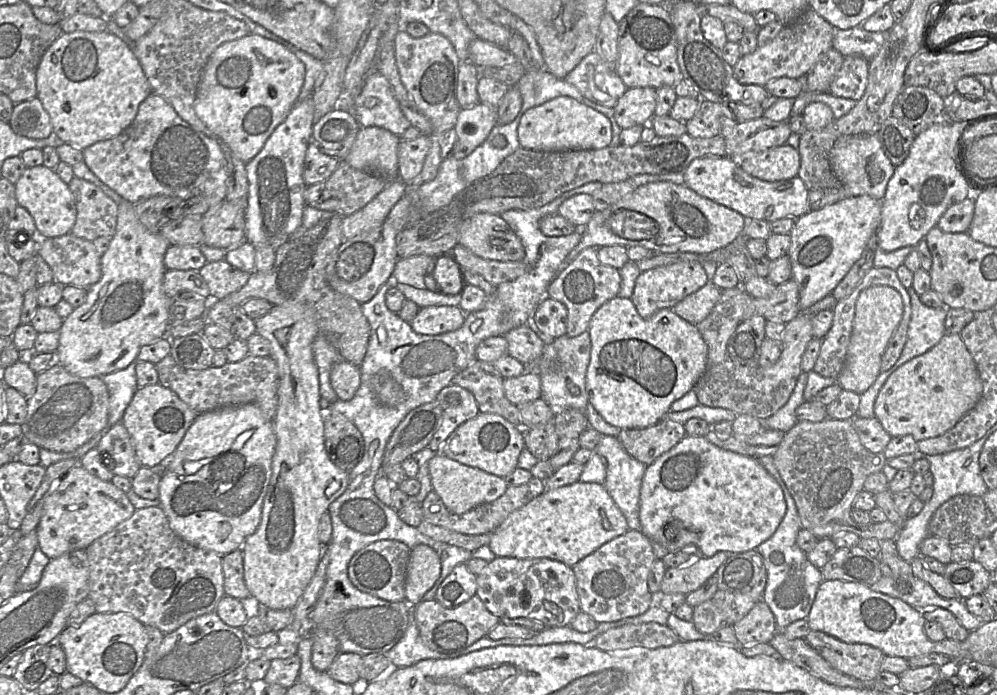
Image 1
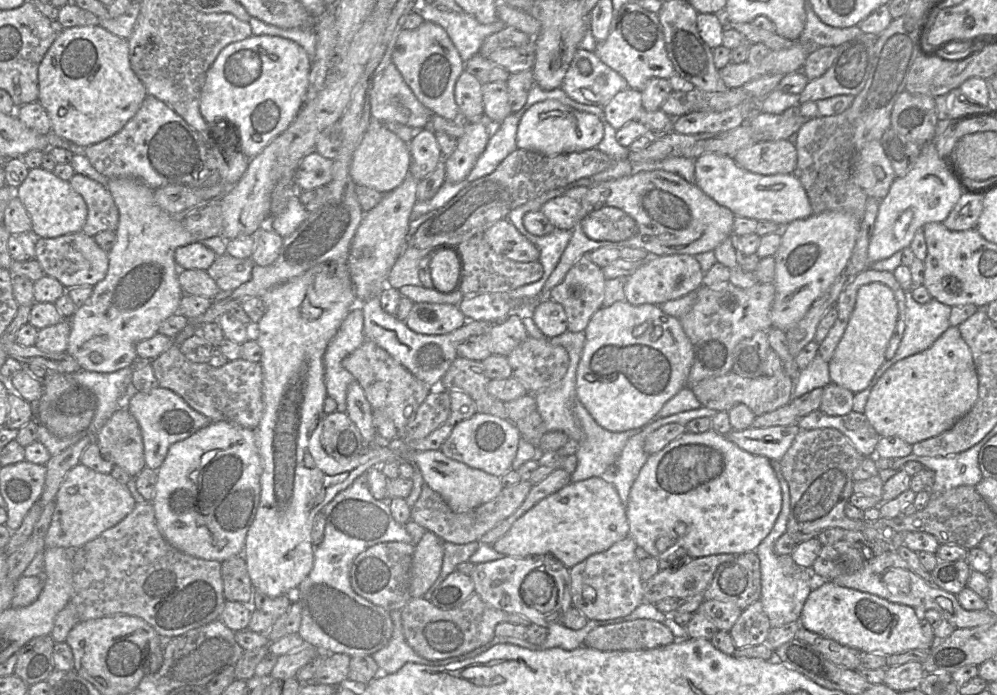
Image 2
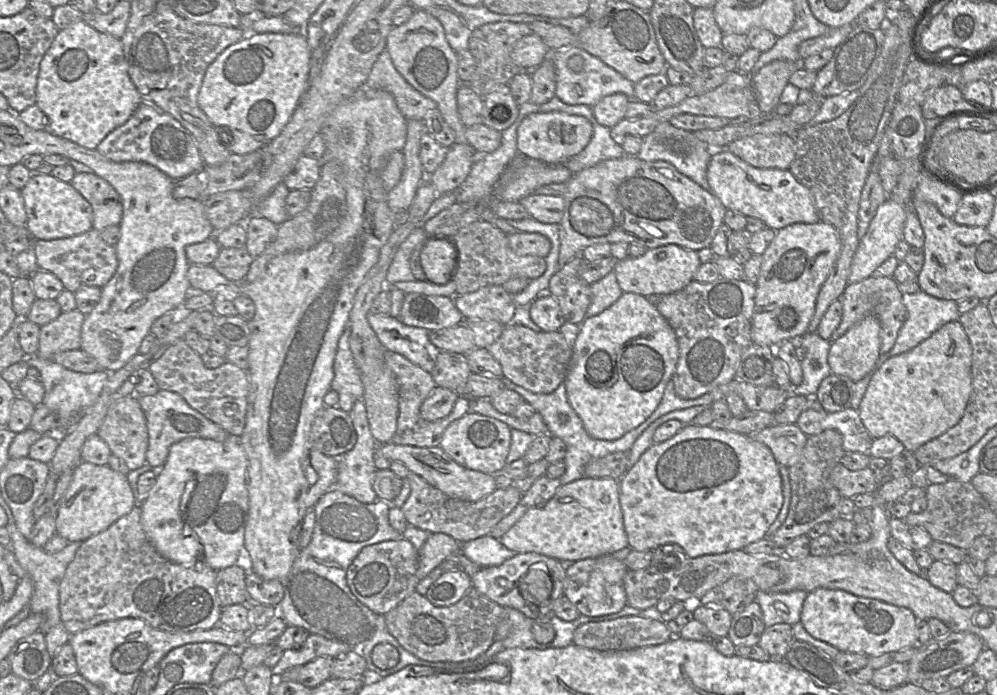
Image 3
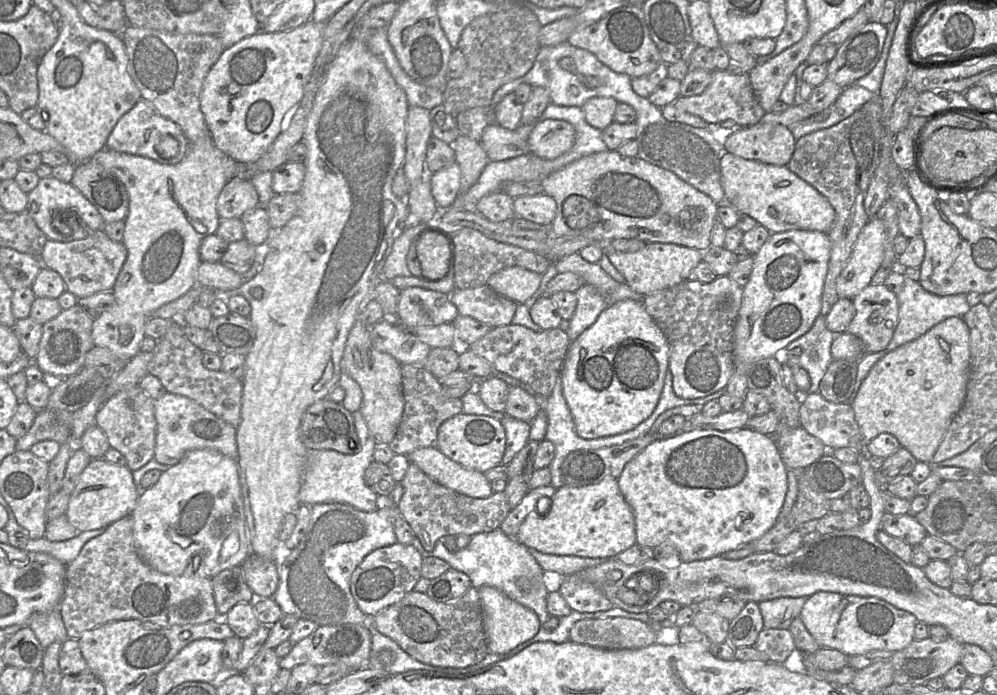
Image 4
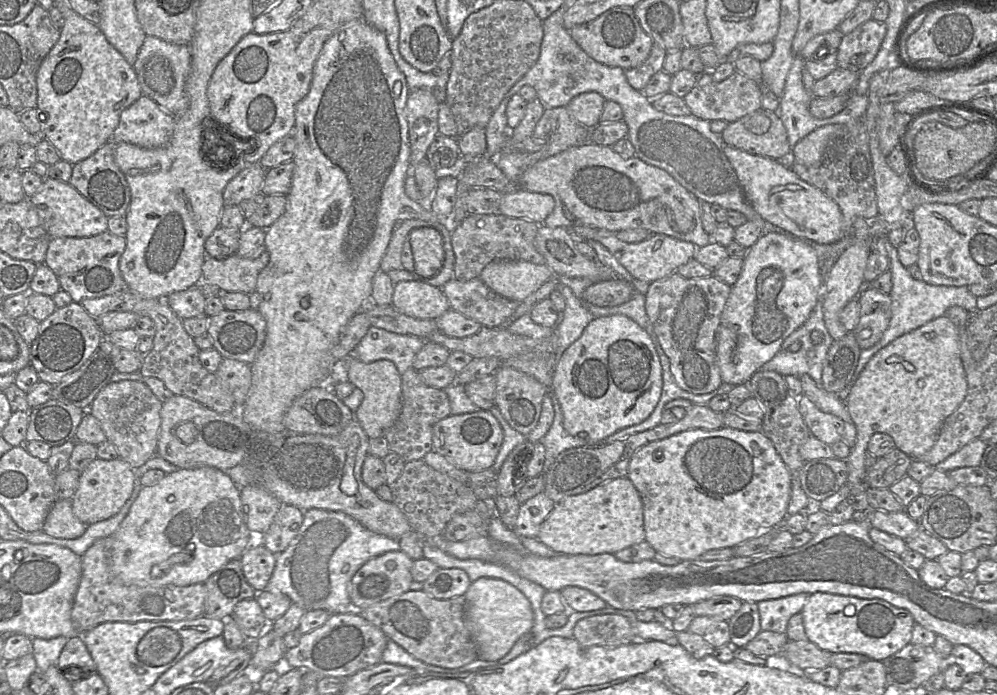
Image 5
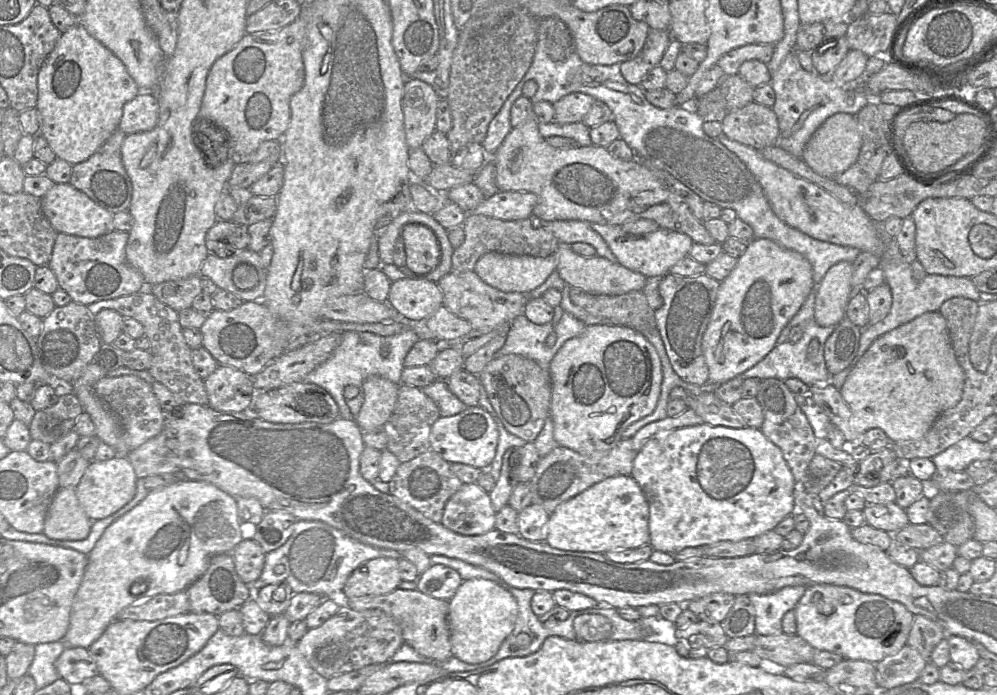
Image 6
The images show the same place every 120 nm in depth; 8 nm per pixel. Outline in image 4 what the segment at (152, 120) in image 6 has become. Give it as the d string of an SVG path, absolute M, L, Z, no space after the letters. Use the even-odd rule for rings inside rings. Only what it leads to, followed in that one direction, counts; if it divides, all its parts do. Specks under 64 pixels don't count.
M141 99L117 122L106 142L106 149L147 157L162 164L177 164L186 156L189 145L184 132L175 122L158 113L151 102ZM161 145L171 146L168 153L165 154L165 148L159 148Z

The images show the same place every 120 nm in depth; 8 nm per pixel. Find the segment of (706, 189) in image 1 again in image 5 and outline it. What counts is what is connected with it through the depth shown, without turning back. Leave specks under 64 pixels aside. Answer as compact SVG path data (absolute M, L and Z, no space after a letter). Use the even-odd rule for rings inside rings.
M727 144L724 145L724 152L737 174L746 199L767 222L789 235L819 244L832 244L846 237L846 222L838 204L819 188L802 180L784 162L750 154Z

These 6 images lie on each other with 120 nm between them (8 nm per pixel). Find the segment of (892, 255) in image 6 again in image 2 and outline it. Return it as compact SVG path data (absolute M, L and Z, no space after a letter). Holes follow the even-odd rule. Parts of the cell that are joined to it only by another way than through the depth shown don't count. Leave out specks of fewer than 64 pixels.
M907 290L905 292L905 330L903 337L899 344L899 347L891 360L885 360L880 368L876 371L874 377L870 381L868 387L861 392L858 392L854 395L853 408L852 410L857 413L864 413L866 402L868 397L878 382L880 377L895 363L898 361L912 356L914 354L920 353L928 349L950 326L949 317L950 317L951 307L940 303L936 299L931 299L929 302L920 304L916 302L912 295L911 291Z

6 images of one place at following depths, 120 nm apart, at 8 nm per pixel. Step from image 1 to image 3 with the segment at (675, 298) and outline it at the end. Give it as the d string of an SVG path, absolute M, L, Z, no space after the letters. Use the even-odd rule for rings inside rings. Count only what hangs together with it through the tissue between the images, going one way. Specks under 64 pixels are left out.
M665 245L647 249L640 257L617 261L612 272L615 273L623 293L635 293L645 297L662 297L685 288L694 280L701 264L698 251L685 249L678 245Z

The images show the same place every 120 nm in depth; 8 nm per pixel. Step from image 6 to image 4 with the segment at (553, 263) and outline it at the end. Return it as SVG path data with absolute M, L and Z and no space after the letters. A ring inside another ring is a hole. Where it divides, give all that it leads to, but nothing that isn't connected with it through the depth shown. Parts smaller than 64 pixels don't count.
M512 266L491 275L487 285L517 304L529 305L538 296L541 279L542 274Z

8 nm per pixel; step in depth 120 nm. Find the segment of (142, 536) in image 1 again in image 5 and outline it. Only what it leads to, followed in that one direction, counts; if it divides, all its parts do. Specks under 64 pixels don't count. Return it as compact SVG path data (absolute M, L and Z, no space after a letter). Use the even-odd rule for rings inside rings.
M113 536L95 541L82 555L82 573L71 610L71 620L78 634L86 633L104 622L181 621L204 614L204 583L162 587L125 585L112 571Z

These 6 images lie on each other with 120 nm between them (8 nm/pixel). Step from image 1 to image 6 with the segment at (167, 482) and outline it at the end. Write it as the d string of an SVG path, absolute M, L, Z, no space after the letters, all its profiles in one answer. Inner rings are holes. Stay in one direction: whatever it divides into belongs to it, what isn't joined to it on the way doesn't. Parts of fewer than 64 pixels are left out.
M183 478L170 486L149 491L139 504L103 532L87 556L85 573L71 609L70 625L61 641L66 647L88 649L124 608L158 594L185 591L204 575L214 557L232 553L243 540L241 524L237 498L208 482ZM142 582L147 582L147 590L142 594L132 595L131 586L137 583L140 587Z

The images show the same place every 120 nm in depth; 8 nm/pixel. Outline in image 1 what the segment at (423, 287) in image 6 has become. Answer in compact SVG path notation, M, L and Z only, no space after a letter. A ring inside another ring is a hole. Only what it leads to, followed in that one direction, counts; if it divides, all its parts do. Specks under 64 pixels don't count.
M428 306L419 308L410 326L418 334L438 335L459 329L465 316L459 306Z

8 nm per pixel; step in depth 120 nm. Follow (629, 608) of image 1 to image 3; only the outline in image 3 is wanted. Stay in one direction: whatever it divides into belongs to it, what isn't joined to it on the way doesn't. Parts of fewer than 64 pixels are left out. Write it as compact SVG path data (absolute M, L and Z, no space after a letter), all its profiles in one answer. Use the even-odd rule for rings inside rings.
M612 555L566 564L564 596L577 608L580 615L594 617L617 613L627 605L624 588L627 570L625 563Z

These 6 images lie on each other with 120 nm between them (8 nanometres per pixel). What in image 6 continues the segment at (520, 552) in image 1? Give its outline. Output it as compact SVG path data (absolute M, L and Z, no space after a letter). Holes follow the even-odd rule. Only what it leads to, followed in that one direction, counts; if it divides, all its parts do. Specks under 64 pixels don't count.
M631 475L607 478L562 503L550 515L545 542L565 551L605 553L649 544L649 505Z

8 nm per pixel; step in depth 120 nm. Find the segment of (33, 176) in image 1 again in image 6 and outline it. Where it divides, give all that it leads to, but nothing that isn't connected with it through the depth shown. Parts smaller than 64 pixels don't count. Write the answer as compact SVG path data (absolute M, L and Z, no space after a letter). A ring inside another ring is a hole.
M56 183L41 198L47 219L58 233L80 237L100 237L114 231L113 214L97 205L70 183Z

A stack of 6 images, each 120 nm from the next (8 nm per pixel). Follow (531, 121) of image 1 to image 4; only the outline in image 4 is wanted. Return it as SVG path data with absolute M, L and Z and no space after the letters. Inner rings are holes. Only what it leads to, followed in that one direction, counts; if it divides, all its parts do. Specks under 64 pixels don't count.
M546 119L535 125L527 142L530 153L545 160L552 160L568 152L575 139L575 129L569 122Z

